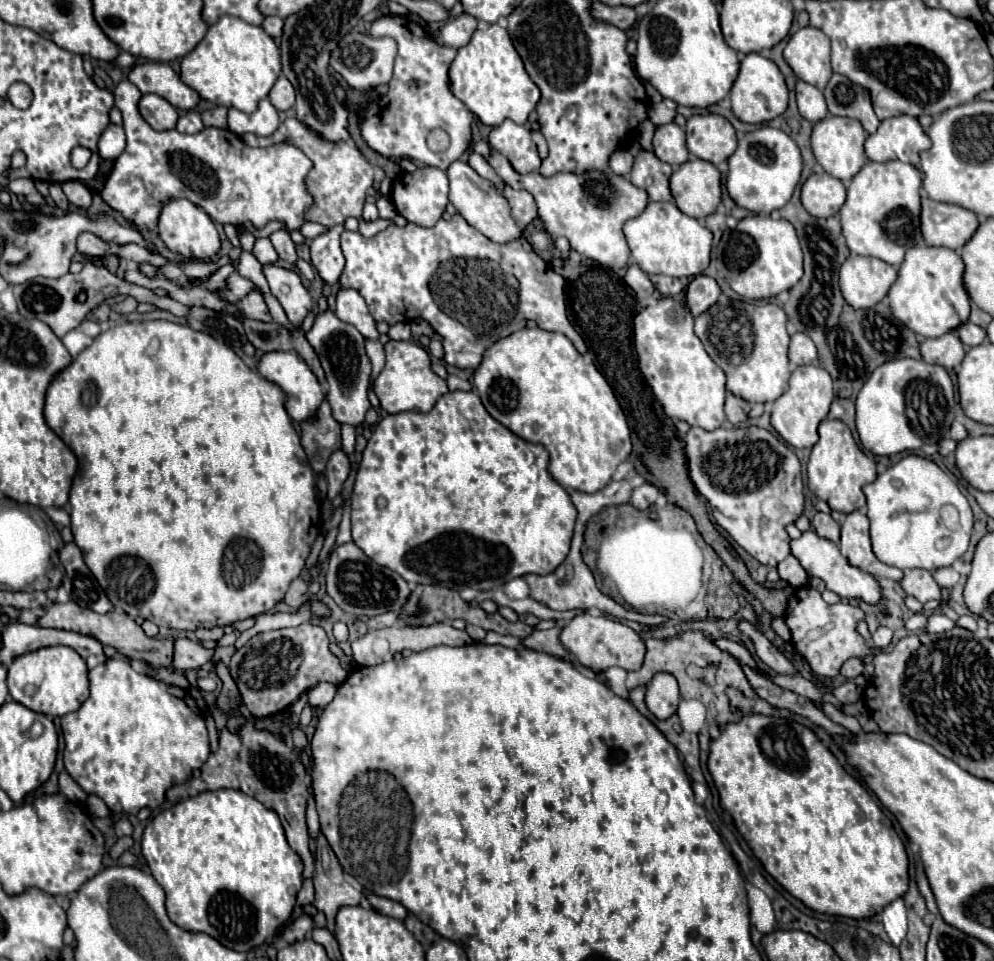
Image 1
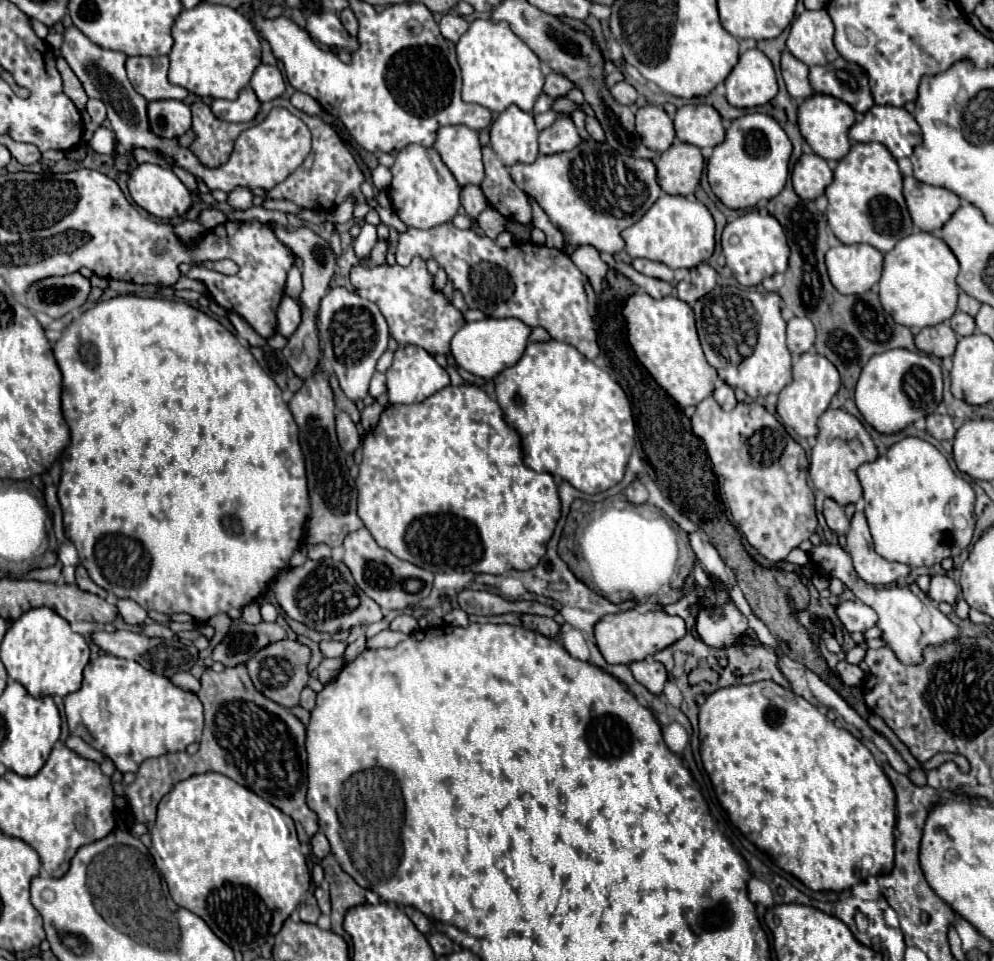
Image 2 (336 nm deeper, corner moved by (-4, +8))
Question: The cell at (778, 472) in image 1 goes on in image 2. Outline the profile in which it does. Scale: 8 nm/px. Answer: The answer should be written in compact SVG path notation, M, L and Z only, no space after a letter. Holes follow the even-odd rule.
M709 396L697 404L691 428L705 442L713 470L723 480L733 522L753 548L765 558L781 562L803 540L809 540L817 530L815 496L807 484L809 462L805 450L773 414L757 402L739 402L731 412L725 412Z

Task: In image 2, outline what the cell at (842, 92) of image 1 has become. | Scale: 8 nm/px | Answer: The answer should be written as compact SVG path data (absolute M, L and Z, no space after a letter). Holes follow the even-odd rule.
M841 56L825 66L811 66L809 82L813 92L835 96L859 114L865 114L875 104L865 70Z

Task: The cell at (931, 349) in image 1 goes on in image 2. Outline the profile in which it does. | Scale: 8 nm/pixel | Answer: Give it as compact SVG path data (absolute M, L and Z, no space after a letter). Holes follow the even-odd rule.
M941 322L935 326L923 328L915 336L915 346L925 354L945 358L945 356L953 356L955 346L957 346L957 336L947 322Z

